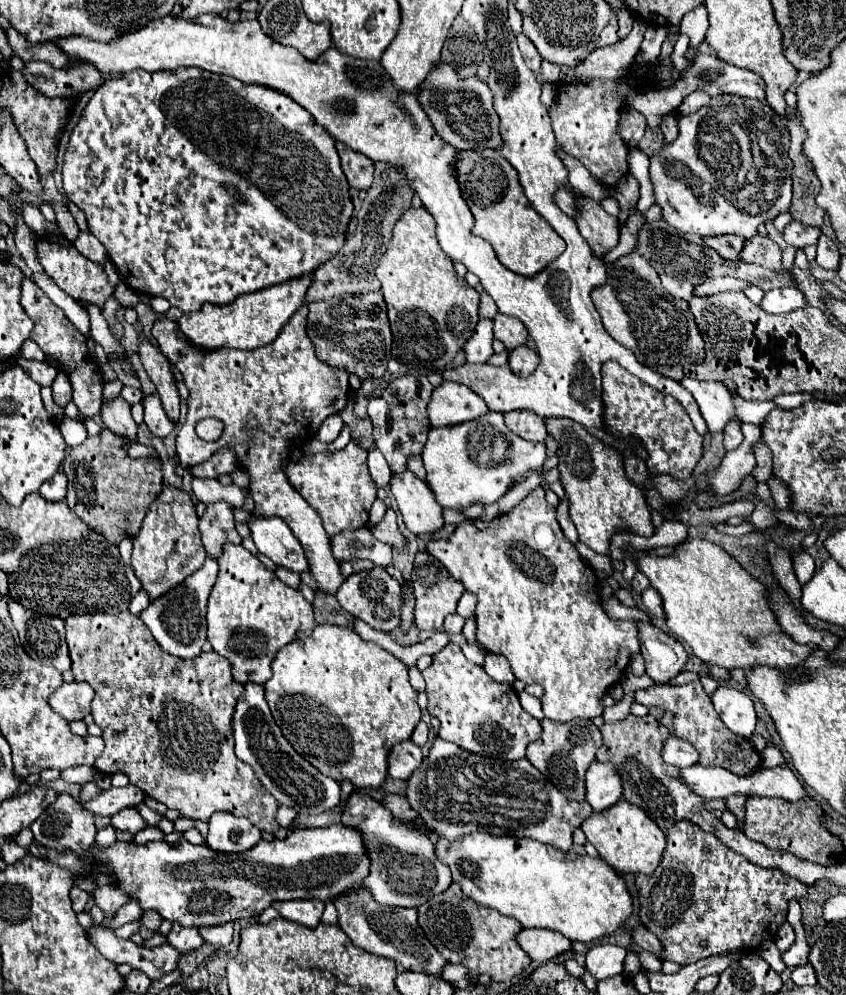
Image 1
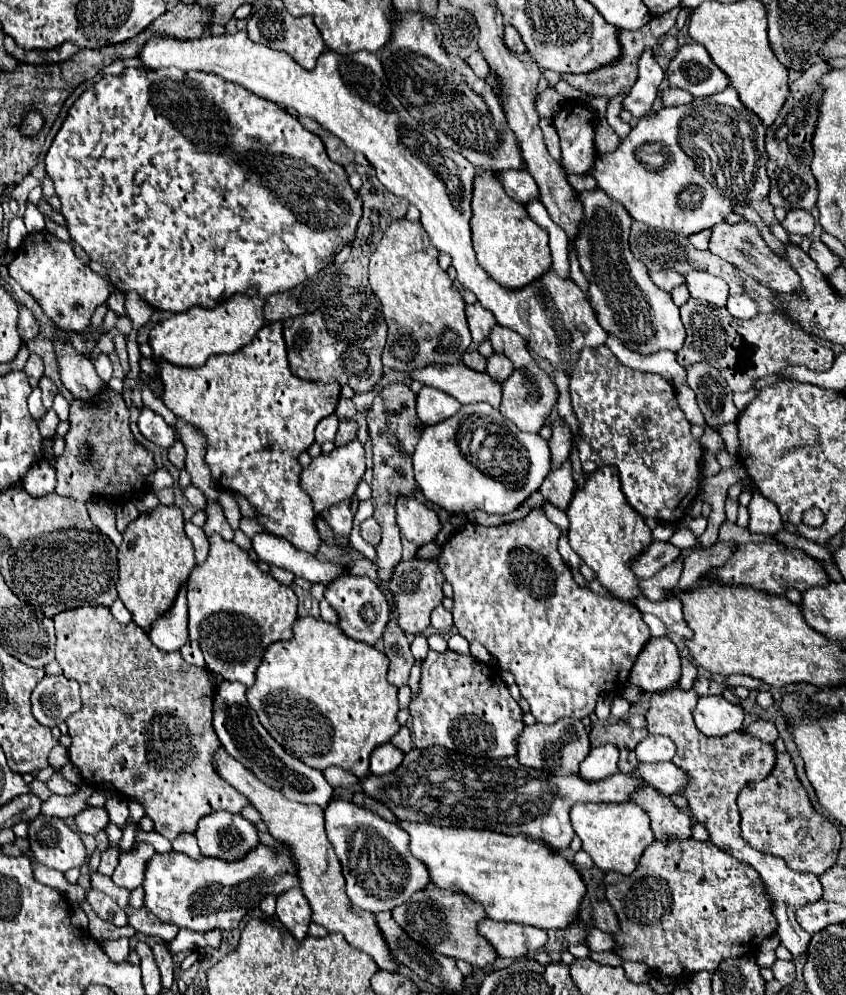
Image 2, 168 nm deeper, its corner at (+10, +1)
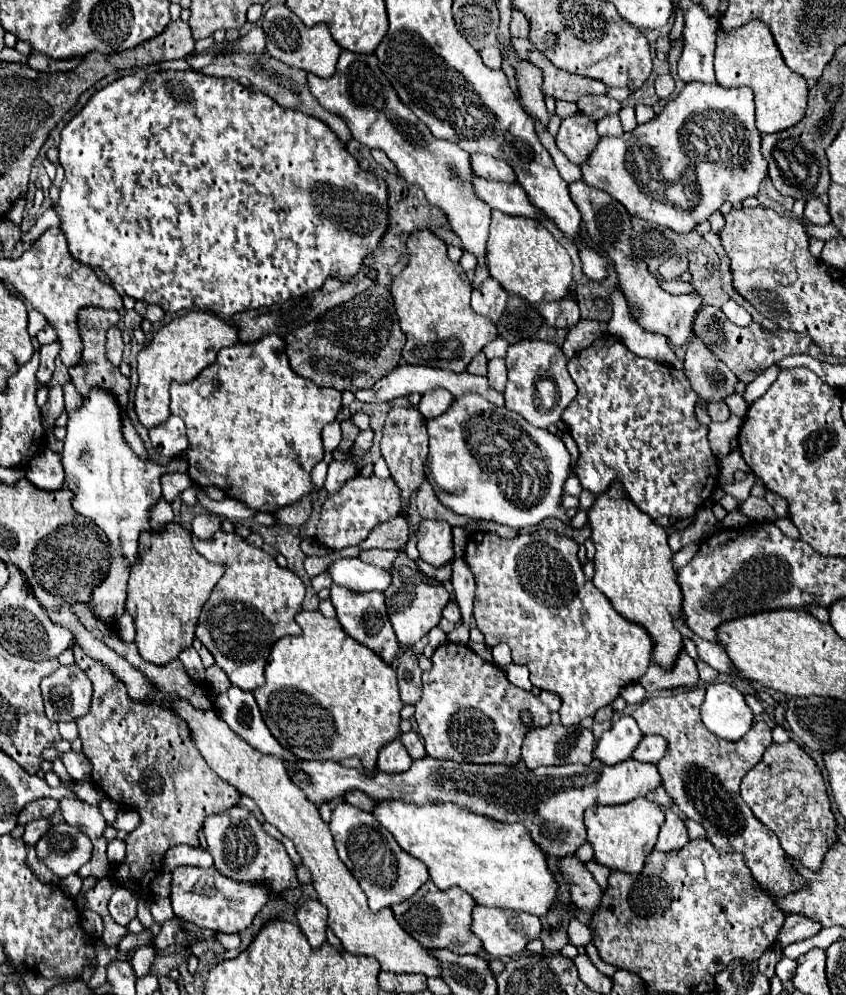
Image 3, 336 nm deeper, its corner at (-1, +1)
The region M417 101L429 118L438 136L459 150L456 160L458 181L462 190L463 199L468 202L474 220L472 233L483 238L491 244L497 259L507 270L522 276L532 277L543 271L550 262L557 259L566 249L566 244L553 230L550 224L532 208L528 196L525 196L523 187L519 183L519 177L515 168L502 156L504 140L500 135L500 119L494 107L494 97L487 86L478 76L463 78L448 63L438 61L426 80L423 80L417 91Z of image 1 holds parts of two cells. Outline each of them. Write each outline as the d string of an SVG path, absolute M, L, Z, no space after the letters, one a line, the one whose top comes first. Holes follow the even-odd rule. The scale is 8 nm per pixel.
M438 61L417 91L417 101L429 118L438 136L459 151L501 150L500 119L494 107L494 97L478 76L463 78L448 63Z
M501 150L459 151L455 166L463 199L468 202L468 208L471 209L472 215L475 217L472 233L491 244L502 266L505 266L511 272L515 272L515 274L532 277L539 274L550 262L563 254L566 249L565 242L551 225L535 211L535 208L532 208L528 196L525 196L523 187L519 183L517 171L502 156Z

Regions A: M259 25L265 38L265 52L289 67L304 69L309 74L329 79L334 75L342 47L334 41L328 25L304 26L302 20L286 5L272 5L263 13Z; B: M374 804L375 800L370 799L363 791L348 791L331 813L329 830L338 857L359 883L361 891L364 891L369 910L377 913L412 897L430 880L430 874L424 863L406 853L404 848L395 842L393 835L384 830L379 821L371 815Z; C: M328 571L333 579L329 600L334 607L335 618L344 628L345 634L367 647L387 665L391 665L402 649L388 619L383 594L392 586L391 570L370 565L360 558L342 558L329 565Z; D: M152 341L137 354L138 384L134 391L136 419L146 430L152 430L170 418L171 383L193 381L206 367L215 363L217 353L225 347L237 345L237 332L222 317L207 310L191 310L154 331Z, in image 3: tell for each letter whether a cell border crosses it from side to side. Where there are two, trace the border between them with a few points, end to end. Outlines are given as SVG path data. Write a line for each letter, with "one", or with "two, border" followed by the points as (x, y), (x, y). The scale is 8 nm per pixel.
A: one
B: two, border (343, 800), (357, 806), (370, 812)
C: two, border (333, 584), (341, 584), (357, 591), (380, 590), (382, 592)
D: one

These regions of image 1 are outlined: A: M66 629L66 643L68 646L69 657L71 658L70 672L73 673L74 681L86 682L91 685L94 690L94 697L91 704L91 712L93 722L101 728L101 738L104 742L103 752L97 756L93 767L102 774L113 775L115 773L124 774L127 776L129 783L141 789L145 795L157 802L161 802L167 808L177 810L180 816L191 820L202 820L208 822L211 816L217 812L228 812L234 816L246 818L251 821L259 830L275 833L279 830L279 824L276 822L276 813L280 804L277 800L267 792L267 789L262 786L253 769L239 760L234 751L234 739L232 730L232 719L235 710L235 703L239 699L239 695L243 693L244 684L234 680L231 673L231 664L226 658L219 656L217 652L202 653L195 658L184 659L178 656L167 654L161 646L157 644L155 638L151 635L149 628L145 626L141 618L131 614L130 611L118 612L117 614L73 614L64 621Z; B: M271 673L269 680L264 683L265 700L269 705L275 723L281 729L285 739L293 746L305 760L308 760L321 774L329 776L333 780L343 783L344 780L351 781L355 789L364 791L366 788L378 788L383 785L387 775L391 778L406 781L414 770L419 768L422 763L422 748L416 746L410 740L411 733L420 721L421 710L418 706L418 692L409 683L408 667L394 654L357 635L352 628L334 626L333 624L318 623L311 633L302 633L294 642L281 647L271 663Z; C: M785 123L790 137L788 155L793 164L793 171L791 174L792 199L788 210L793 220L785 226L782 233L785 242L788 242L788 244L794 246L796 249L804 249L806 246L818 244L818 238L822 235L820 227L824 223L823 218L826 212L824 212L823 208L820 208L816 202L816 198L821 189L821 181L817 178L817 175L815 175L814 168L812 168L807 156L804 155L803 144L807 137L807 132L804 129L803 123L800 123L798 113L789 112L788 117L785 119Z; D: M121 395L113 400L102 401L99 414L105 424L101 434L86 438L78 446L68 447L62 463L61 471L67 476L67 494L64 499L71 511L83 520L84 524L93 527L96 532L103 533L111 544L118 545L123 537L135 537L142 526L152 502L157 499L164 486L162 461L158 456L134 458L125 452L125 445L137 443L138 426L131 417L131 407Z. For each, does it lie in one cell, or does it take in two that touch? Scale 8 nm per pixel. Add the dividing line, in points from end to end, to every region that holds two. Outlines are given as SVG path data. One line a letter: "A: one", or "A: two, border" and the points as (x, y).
A: one
B: two, border (409, 739), (399, 741), (388, 752), (386, 759), (388, 774)
C: two, border (793, 220), (796, 219), (799, 222), (819, 227)
D: two, border (105, 428), (107, 427), (122, 436), (129, 443)

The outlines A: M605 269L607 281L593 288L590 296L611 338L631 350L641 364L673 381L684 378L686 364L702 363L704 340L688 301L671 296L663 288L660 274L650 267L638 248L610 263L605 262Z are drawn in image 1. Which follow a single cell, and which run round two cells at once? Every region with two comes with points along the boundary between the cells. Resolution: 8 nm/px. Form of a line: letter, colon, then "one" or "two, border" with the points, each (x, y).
A: one

